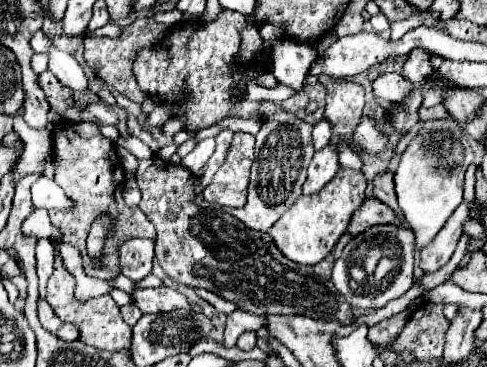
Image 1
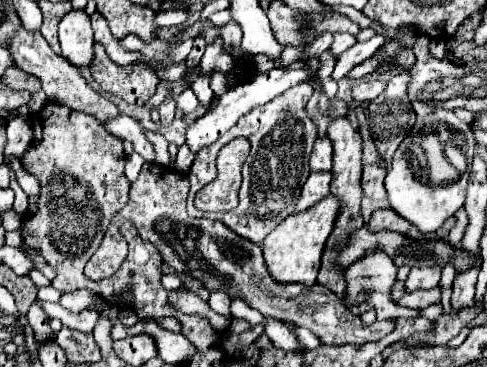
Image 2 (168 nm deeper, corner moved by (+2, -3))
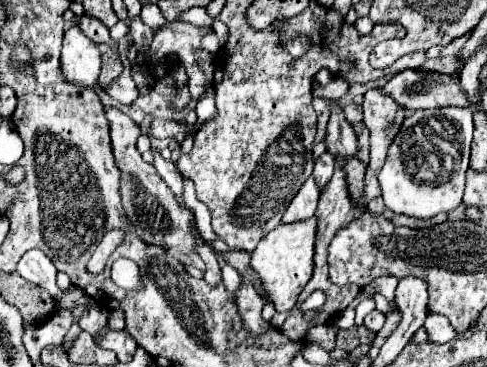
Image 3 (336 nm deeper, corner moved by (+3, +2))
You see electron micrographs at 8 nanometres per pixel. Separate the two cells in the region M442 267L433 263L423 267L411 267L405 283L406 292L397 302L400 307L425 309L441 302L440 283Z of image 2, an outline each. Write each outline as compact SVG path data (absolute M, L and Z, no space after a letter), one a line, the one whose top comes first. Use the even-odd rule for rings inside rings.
M436 263L423 267L411 267L409 275L404 280L406 292L437 287L441 274L442 267Z
M439 287L431 289L414 290L414 292L405 292L402 298L397 302L400 307L409 309L425 309L433 304L441 302L441 290Z

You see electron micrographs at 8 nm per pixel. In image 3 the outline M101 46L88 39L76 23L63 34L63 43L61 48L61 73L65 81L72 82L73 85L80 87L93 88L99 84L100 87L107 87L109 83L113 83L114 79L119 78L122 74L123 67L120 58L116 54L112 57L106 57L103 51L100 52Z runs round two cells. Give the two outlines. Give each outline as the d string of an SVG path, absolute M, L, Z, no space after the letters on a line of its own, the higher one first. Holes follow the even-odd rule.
M76 23L63 34L61 73L65 81L80 87L93 88L99 84L101 72L101 46L88 39Z
M102 54L101 72L98 79L100 87L104 88L109 83L113 83L114 79L119 78L119 75L122 74L122 71L122 63L116 54L112 54L112 57L106 57L106 54Z

